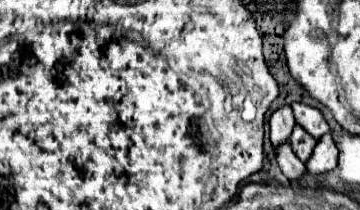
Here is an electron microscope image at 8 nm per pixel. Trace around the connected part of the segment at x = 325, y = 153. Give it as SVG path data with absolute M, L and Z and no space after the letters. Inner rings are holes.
M324 136L324 140L320 140L316 144L312 158L306 162L306 168L312 176L326 174L336 168L336 160L338 160L338 148L330 136Z

